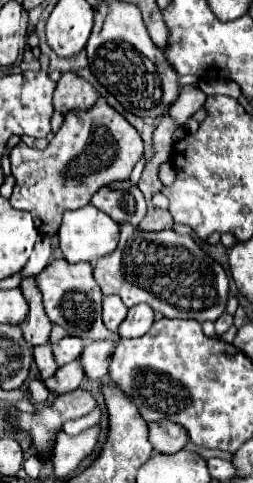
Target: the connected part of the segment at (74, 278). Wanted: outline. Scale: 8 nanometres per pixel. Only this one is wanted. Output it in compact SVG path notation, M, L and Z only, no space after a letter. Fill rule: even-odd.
M64 259L52 261L40 275L36 283L44 295L44 307L48 307L48 319L68 331L68 335L80 337L84 341L96 339L118 339L116 333L108 331L102 323L102 291L92 277L90 263L70 265Z

